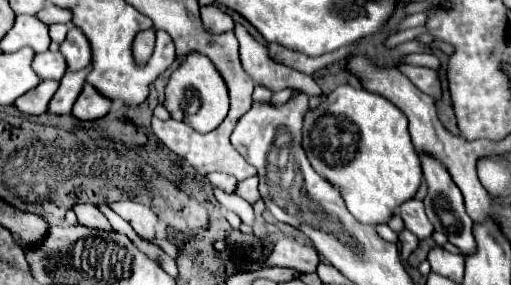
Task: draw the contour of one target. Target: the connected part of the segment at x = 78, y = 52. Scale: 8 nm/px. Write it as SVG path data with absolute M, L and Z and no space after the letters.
M73 26L65 38L65 42L61 44L61 54L67 60L67 70L75 72L81 70L85 66L89 66L91 62L91 52L89 52L89 40L85 40L85 34Z

